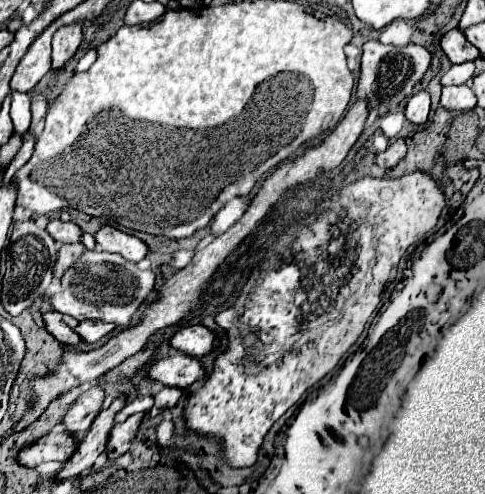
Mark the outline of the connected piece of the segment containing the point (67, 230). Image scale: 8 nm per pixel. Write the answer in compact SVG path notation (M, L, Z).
M51 221L47 225L47 231L57 243L81 243L81 227L75 223L63 223L63 221Z

